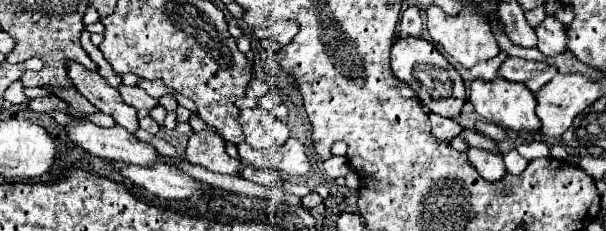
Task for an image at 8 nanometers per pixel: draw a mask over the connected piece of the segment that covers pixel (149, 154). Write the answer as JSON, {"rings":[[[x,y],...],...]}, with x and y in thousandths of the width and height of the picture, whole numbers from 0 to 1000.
{"rings":[[[142,515],[109,550],[109,567],[116,610],[122,610],[145,662],[168,688],[205,697],[205,706],[234,714],[234,723],[267,697],[267,671],[254,628],[231,610],[198,541],[185,558],[172,558]]]}

